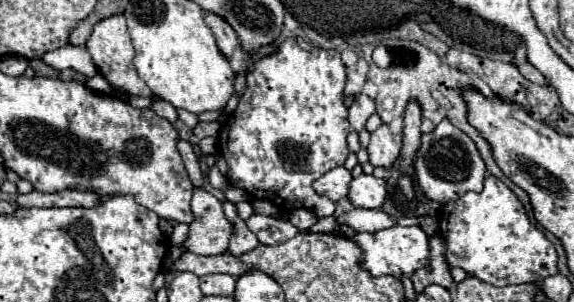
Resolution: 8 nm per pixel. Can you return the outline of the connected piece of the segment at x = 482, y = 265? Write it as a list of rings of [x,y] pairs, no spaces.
[[[486,176],[482,192],[466,192],[440,212],[440,236],[446,242],[446,260],[492,286],[536,284],[556,274],[554,244],[530,224],[524,206],[498,178]]]

